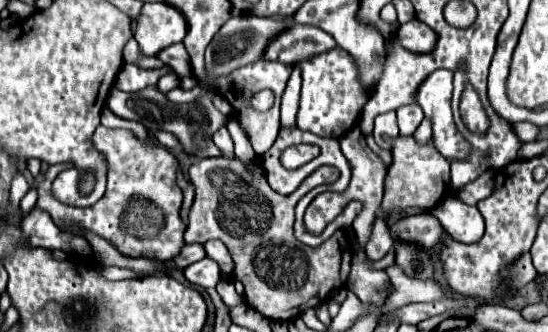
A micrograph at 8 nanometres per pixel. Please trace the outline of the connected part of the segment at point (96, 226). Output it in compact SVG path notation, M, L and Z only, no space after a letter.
M98 126L98 130L94 132L94 146L106 156L108 160L108 188L106 188L106 194L90 208L74 208L74 206L64 206L60 204L54 194L52 194L52 182L54 178L60 174L63 170L73 167L72 163L54 164L48 168L44 180L38 182L38 208L42 210L48 210L52 220L56 222L58 228L62 230L68 230L66 226L74 226L70 228L72 234L80 234L78 230L92 230L96 234L100 234L102 238L106 238L110 244L114 244L122 254L130 254L130 256L156 256L160 260L172 260L184 246L184 230L186 230L186 224L182 222L180 218L180 206L182 206L182 190L178 188L176 184L176 178L178 178L178 162L176 158L160 144L148 144L148 142L142 142L140 138L136 138L134 132L130 130L122 130L122 128L104 128L104 126Z

